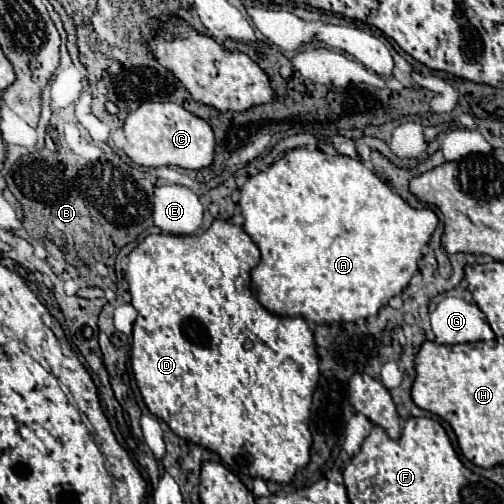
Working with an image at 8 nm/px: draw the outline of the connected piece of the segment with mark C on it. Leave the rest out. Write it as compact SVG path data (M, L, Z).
M144 103L126 117L122 131L126 135L122 151L142 167L176 165L182 169L202 169L214 159L214 133L210 125L176 103Z

